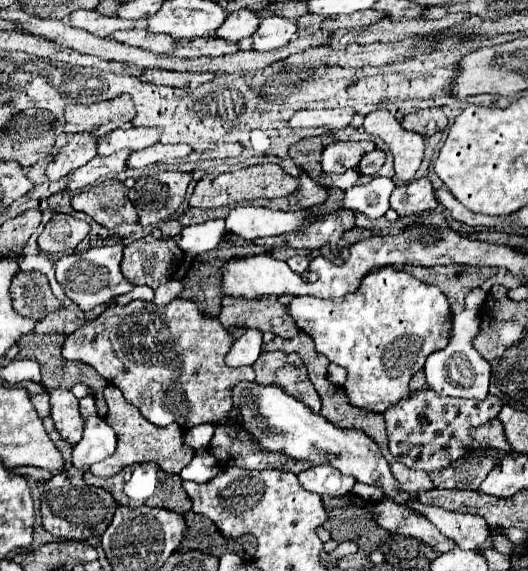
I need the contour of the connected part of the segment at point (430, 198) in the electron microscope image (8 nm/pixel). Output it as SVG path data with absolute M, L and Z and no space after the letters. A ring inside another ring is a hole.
M427 178L411 180L409 184L397 186L391 194L391 208L399 216L417 216L439 206L433 186Z

